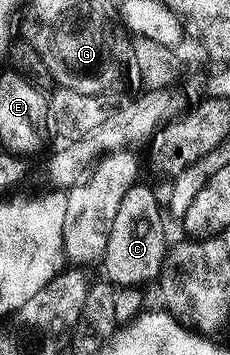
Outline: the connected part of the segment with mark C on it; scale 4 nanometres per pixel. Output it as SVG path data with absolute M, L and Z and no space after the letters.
M141 185L130 187L118 205L118 211L110 225L109 240L106 241L106 249L102 260L104 267L103 278L116 287L139 288L142 283L148 283L160 274L160 266L164 263L166 254L166 242L164 243L164 231L160 228L160 203L152 191L147 191Z

